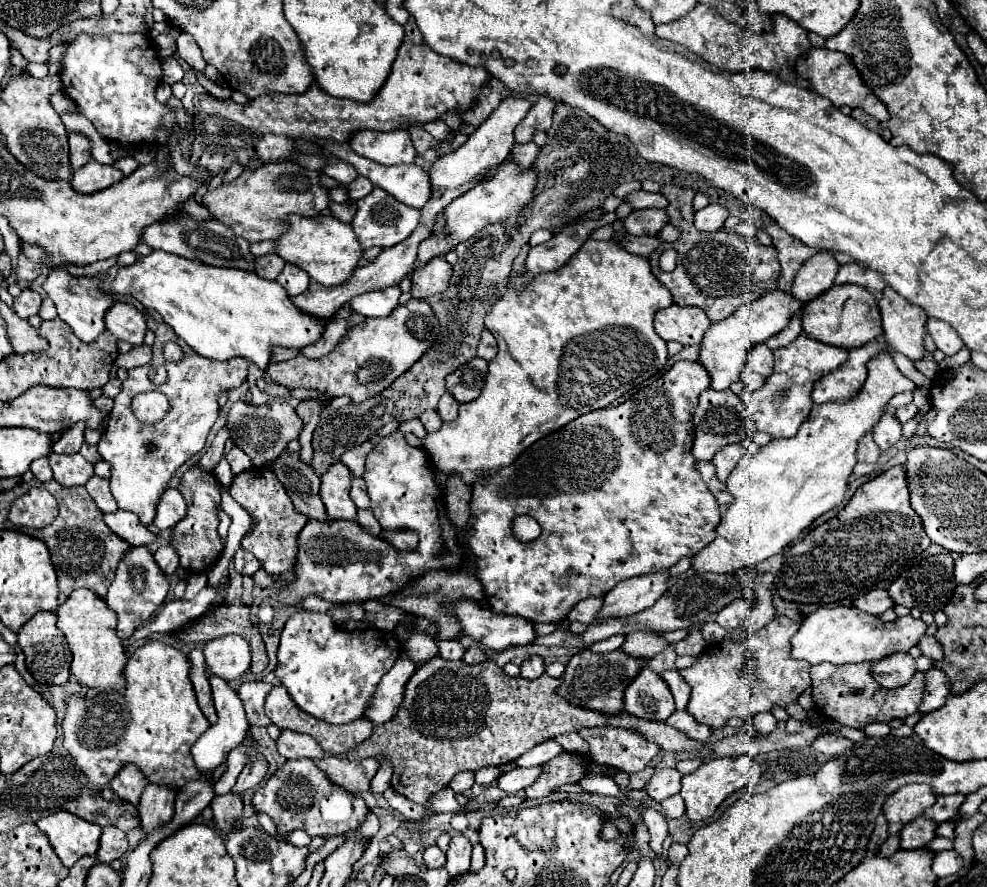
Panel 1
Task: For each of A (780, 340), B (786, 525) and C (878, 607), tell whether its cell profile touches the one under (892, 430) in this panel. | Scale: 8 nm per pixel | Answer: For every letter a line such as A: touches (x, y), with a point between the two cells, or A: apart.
A: apart
B: touches (878, 422)
C: apart

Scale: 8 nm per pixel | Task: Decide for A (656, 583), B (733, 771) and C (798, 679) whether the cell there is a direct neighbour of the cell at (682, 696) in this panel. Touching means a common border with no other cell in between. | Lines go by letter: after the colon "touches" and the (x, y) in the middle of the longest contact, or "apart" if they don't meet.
A: apart
B: apart
C: touches (689, 687)

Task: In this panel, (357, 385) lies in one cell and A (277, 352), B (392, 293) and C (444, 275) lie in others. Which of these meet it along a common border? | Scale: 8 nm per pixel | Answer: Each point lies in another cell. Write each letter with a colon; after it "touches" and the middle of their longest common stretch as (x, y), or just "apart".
A: touches (285, 360)
B: touches (384, 316)
C: touches (419, 299)

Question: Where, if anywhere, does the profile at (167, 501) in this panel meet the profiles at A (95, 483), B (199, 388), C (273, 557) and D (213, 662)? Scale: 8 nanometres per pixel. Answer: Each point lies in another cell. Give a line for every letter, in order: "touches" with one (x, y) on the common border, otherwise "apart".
A: apart
B: touches (158, 503)
C: apart
D: apart

